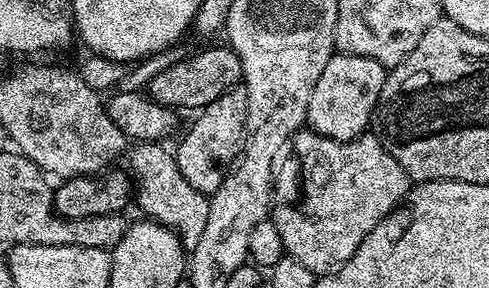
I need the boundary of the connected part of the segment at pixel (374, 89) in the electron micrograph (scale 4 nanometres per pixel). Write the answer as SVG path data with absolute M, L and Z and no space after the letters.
M334 53L330 61L326 61L326 69L322 69L318 85L312 87L307 126L339 143L357 139L369 130L385 78L386 68L370 57Z

